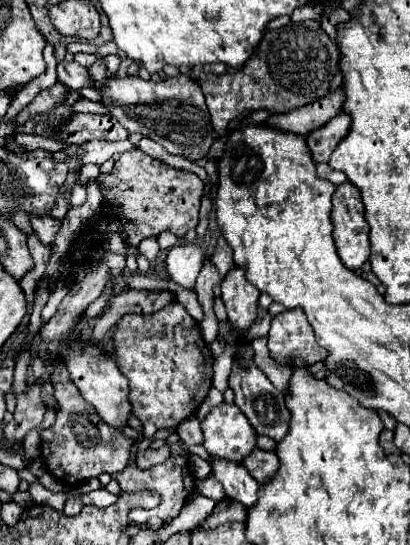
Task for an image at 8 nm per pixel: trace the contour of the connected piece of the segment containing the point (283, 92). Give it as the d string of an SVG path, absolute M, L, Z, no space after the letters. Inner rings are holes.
M305 20L299 24L291 22L285 28L267 32L251 60L247 60L241 70L225 72L217 78L201 74L199 84L207 98L207 108L215 132L225 136L229 122L237 120L247 110L269 110L275 114L285 114L319 100L329 92L333 76L337 74L337 64L339 50L315 20Z

